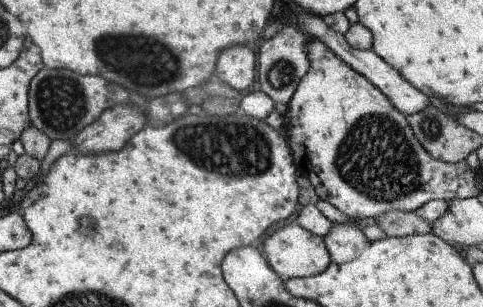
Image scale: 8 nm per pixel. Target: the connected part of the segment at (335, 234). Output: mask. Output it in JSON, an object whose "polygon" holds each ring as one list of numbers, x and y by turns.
{"polygon":[[333,223,323,240,330,262,338,265,355,260,368,242,362,230,349,223]]}

